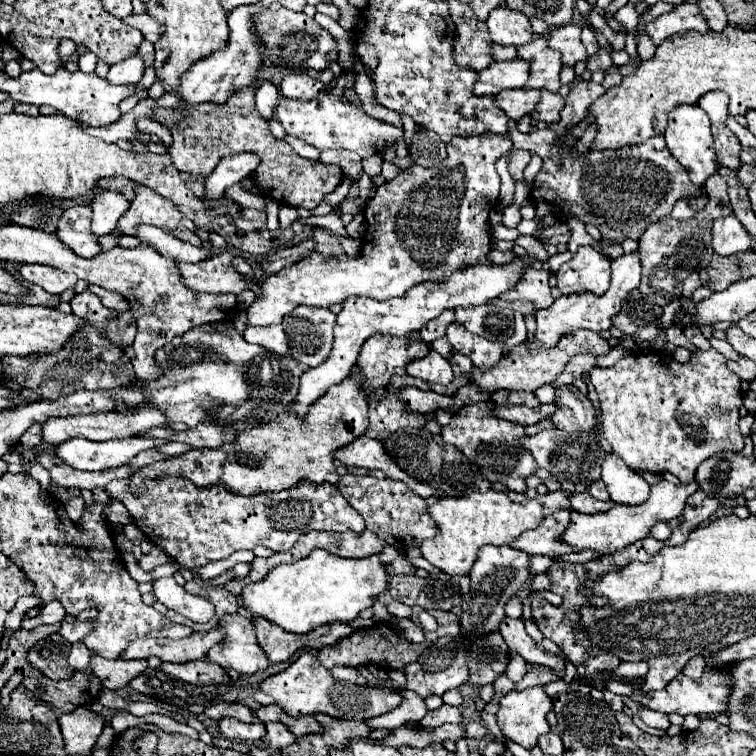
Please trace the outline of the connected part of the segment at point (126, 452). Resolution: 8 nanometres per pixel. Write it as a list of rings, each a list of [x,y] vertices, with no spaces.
[[[87,438],[67,440],[57,446],[57,456],[79,470],[107,470],[127,464],[135,454],[157,448],[167,440],[153,438],[131,438],[131,440],[107,440],[91,442]]]

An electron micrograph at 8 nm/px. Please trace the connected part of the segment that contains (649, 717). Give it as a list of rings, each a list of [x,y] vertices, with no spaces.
[[[623,696],[623,702],[625,702],[625,706],[629,706],[635,714],[639,714],[639,718],[641,718],[647,726],[651,726],[651,728],[661,728],[661,730],[667,730],[667,728],[671,726],[667,714],[653,712],[653,710],[649,710],[649,708],[641,706],[639,702],[635,702],[635,700],[629,698],[629,696]]]

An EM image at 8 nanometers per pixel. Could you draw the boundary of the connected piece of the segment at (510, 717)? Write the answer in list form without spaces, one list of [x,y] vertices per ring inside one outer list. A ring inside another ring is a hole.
[[[541,686],[527,690],[512,690],[499,702],[496,714],[498,726],[504,737],[517,742],[523,748],[537,744],[541,734],[549,732],[545,714],[551,710],[551,698]]]

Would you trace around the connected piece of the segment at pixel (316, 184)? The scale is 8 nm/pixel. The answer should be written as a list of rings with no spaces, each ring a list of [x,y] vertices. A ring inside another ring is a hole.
[[[243,88],[235,92],[233,96],[227,98],[225,104],[157,108],[151,118],[169,128],[173,136],[171,156],[179,172],[209,176],[215,164],[227,154],[237,154],[237,152],[259,154],[261,164],[253,172],[253,180],[265,196],[269,196],[279,204],[313,210],[325,198],[325,194],[331,194],[339,186],[343,178],[339,166],[301,158],[285,140],[279,140],[271,134],[269,120],[259,116],[255,108],[255,88]]]

